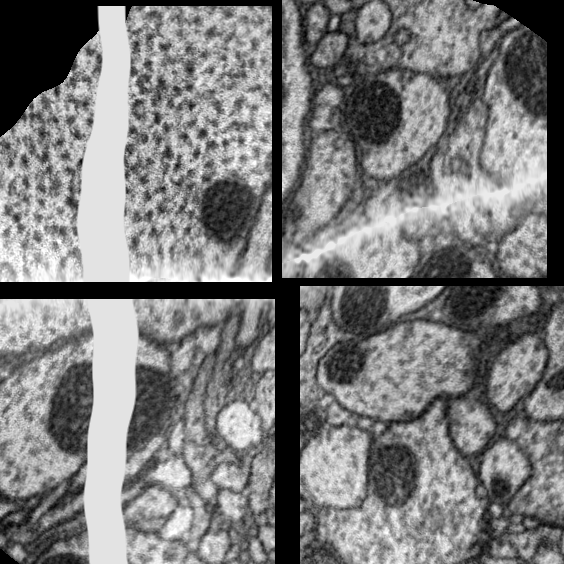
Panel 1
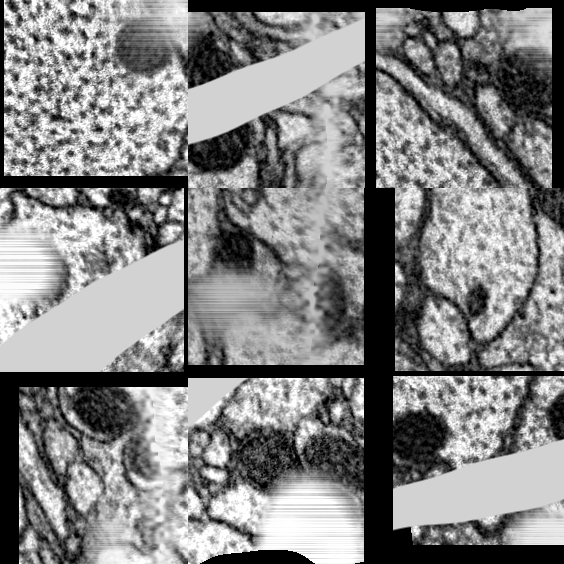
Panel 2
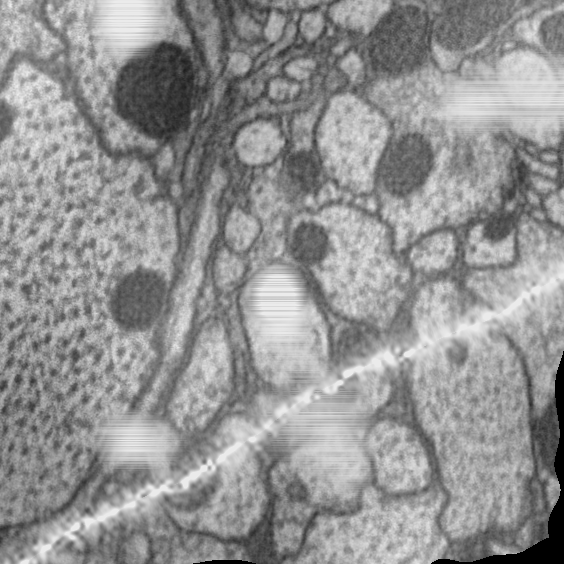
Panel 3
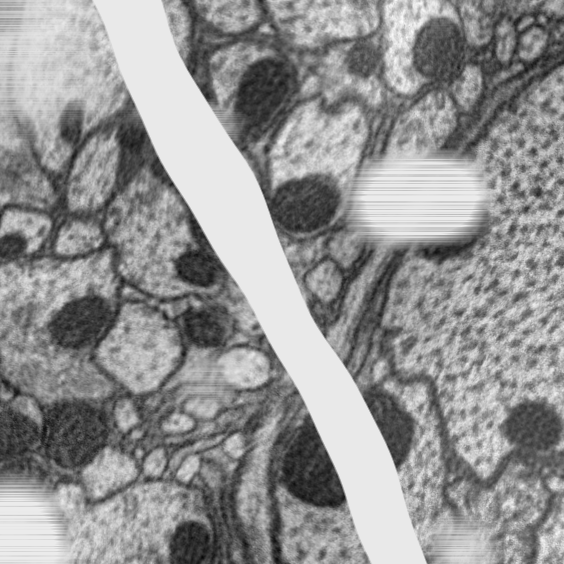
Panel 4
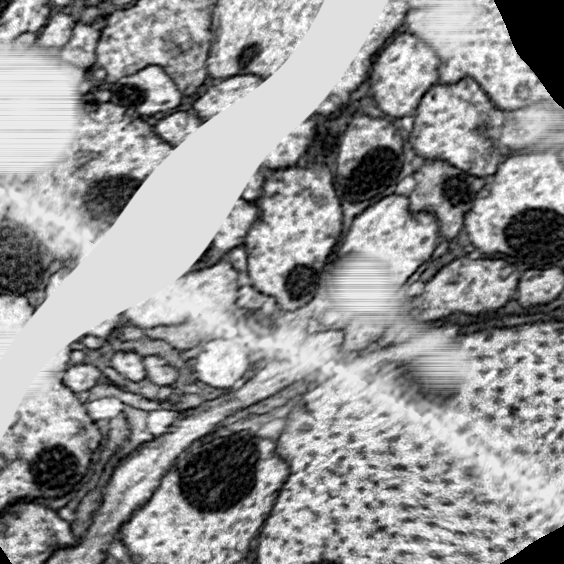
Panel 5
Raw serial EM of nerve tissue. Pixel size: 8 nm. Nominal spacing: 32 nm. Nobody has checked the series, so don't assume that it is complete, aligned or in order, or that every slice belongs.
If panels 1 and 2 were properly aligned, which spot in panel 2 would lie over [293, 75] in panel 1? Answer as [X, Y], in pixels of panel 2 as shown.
[447, 108]

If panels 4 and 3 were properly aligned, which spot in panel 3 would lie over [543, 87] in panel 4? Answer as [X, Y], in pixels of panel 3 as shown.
[81, 471]

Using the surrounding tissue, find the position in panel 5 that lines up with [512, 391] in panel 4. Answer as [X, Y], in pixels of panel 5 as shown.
[337, 545]

